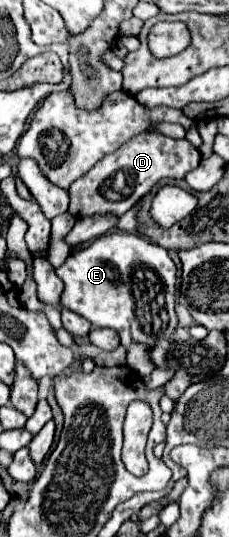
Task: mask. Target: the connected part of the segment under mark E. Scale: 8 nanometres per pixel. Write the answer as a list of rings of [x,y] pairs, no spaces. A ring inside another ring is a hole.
[[[108,233],[90,241],[86,247],[72,251],[56,269],[56,275],[64,281],[62,307],[86,317],[94,327],[116,329],[122,345],[128,349],[128,367],[140,377],[150,375],[154,367],[146,359],[148,349],[158,335],[168,339],[178,325],[174,313],[176,265],[168,251],[136,233]],[[164,309],[168,313],[166,331]]]

